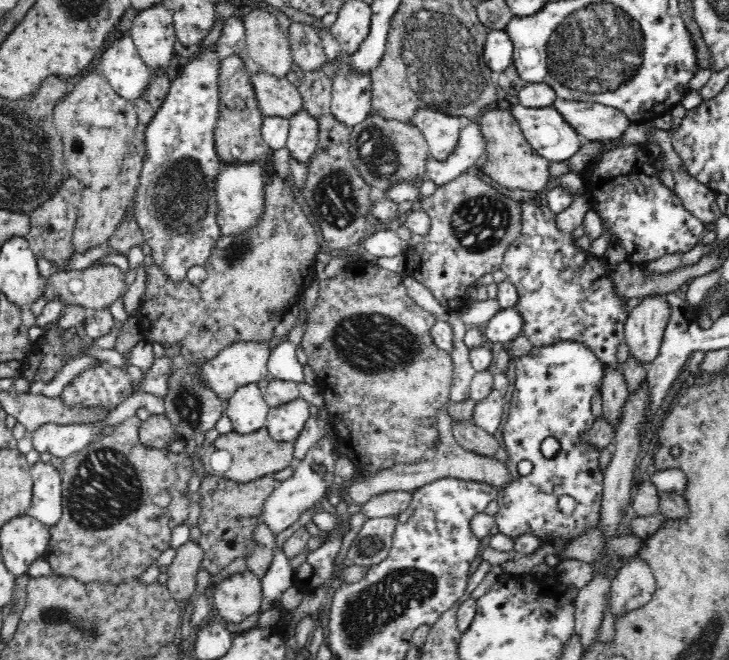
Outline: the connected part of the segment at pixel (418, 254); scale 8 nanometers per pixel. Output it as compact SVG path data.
M478 170L462 173L460 176L454 178L454 180L440 185L439 187L437 186L434 194L430 197L421 198L421 201L418 204L418 210L426 211L426 214L429 215L429 218L431 219L431 230L426 234L426 236L424 236L422 241L417 244L415 251L412 252L413 255L410 256L410 260L413 265L413 269L410 271L410 276L422 284L424 288L428 288L434 295L434 298L440 301L442 305L453 309L460 307L461 303L467 303L470 300L470 296L473 293L475 286L479 284L481 276L492 274L493 272L496 272L496 270L500 270L506 251L510 246L512 246L512 243L518 238L518 236L520 236L522 229L521 202L510 199L508 196L501 194L497 189L494 189L494 187L485 183L484 180L480 179L478 176Z

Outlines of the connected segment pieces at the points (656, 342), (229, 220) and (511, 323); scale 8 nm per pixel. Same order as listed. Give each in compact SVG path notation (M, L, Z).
M656 293L630 306L625 322L625 341L630 354L646 365L659 353L671 310L666 297Z
M219 160L219 169L214 177L214 198L216 201L216 221L222 235L234 235L258 224L264 198L264 164L227 163Z
M514 308L498 309L484 324L483 336L488 346L507 346L522 334L522 317Z

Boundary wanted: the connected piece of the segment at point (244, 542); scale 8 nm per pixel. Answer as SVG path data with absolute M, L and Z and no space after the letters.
M205 475L197 492L200 494L200 513L197 526L201 536L196 541L203 550L201 566L215 579L227 571L227 566L235 558L250 556L253 532L258 525L257 516L266 498L281 484L272 475L260 477L248 483L235 482L226 478Z

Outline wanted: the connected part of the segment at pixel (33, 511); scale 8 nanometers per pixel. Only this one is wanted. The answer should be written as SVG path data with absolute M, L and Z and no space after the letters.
M40 461L30 466L30 473L33 480L33 494L27 513L52 527L62 516L60 472L51 463Z

